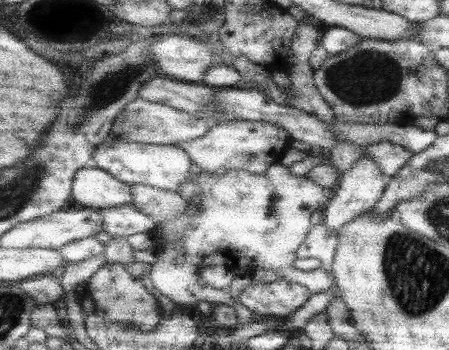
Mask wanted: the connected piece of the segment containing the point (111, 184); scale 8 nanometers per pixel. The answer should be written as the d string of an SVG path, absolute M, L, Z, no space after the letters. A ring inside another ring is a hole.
M88 166L75 179L73 199L91 209L116 208L134 204L132 186L106 170Z

